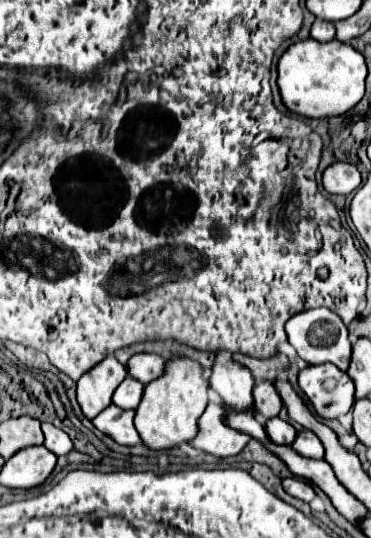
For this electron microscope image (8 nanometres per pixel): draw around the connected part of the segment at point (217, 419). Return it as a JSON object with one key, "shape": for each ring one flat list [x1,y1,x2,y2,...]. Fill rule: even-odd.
{"shape":[[208,403,204,415,200,417,200,431,190,445,216,457,238,455,250,437,224,425,224,415,226,409,220,403]]}

